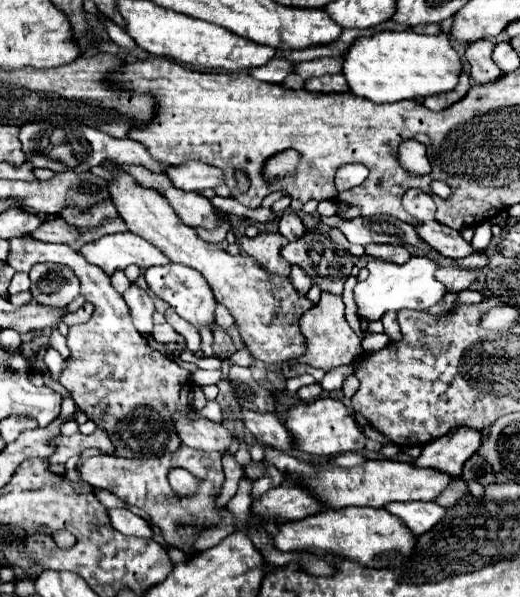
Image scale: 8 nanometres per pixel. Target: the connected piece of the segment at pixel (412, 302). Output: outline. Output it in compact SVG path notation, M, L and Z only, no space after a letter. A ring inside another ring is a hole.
M412 257L404 265L370 259L366 269L370 271L366 281L356 283L354 287L354 301L358 305L358 317L366 321L378 321L388 311L400 311L400 309L414 309L414 311L426 311L428 307L436 305L446 297L446 287L434 277L438 271L438 263L430 257Z

